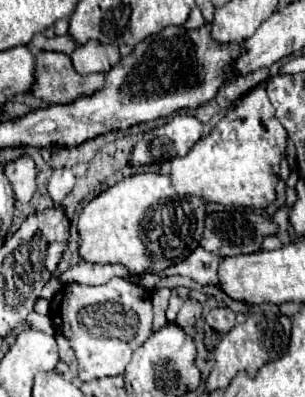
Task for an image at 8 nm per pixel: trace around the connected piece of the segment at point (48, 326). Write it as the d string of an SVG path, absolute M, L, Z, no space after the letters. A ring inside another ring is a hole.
M29 312L27 318L25 318L25 322L27 322L31 328L35 328L35 330L41 330L41 332L47 332L47 334L55 334L55 328L53 328L49 316L41 316L41 314L37 314L37 312Z

